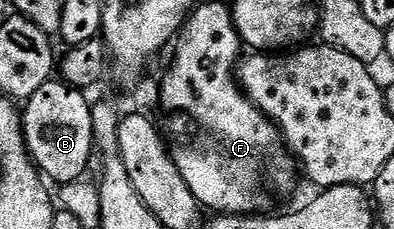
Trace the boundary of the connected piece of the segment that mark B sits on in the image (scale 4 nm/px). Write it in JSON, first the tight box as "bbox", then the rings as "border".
{"bbox":[23,79,95,186],"border":[[[51,79],[43,83],[43,87],[39,87],[39,91],[35,91],[35,95],[31,95],[23,105],[25,142],[29,154],[42,174],[50,182],[57,181],[58,186],[82,180],[89,160],[93,155],[95,157],[91,101],[85,96],[82,90],[60,79]]]}

